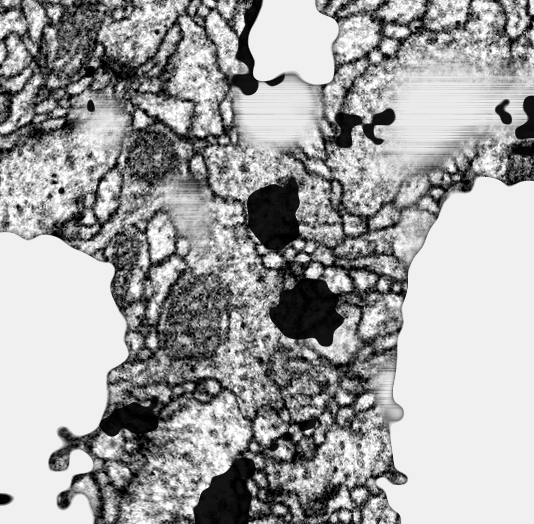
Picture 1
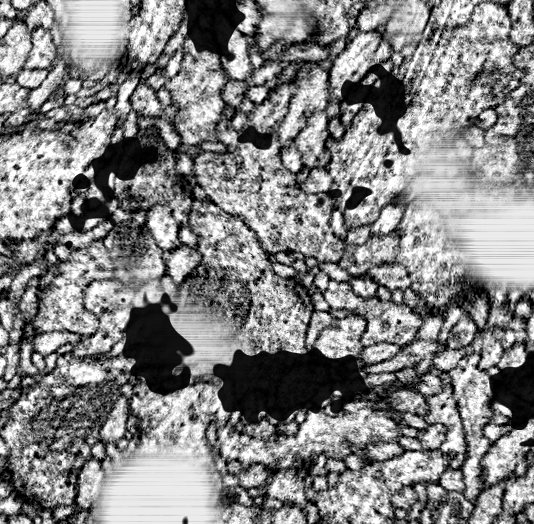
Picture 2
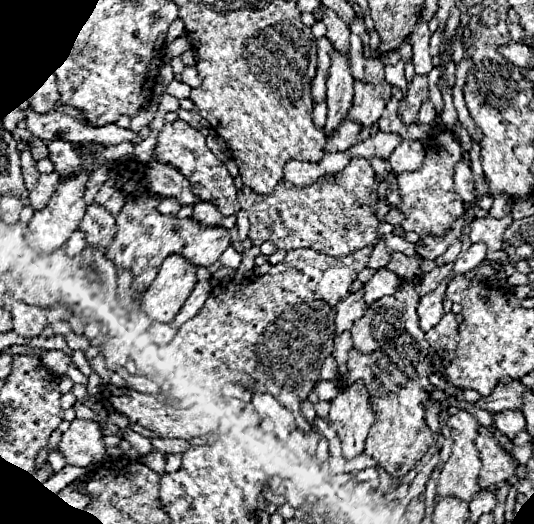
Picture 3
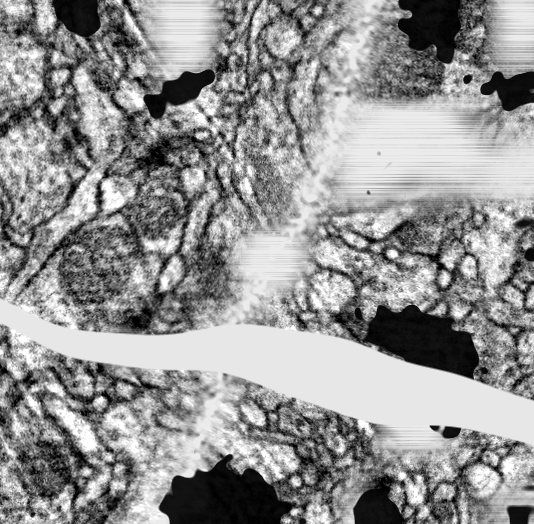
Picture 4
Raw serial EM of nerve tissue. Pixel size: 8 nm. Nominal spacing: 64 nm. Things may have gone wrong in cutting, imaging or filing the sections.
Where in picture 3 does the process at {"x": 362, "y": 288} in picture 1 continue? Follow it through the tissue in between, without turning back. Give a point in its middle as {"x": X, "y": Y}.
{"x": 205, "y": 215}

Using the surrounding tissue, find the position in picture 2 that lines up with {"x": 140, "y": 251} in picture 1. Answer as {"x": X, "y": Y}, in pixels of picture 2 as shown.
{"x": 146, "y": 244}

